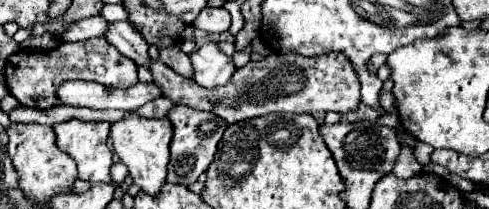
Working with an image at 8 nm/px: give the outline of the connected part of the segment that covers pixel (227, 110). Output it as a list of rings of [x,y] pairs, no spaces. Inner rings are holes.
[[[113,22],[105,36],[121,54],[131,58],[137,66],[147,66],[153,74],[155,86],[163,90],[163,98],[169,98],[173,104],[183,104],[193,110],[207,110],[223,118],[229,126],[247,118],[267,116],[271,112],[289,112],[289,114],[317,114],[317,112],[339,112],[347,114],[359,108],[361,104],[361,82],[351,66],[351,60],[345,54],[331,52],[315,58],[303,58],[301,54],[269,54],[259,60],[247,62],[239,68],[233,78],[213,90],[197,86],[193,80],[175,74],[169,66],[159,60],[153,60],[147,52],[147,42],[129,22]]]

